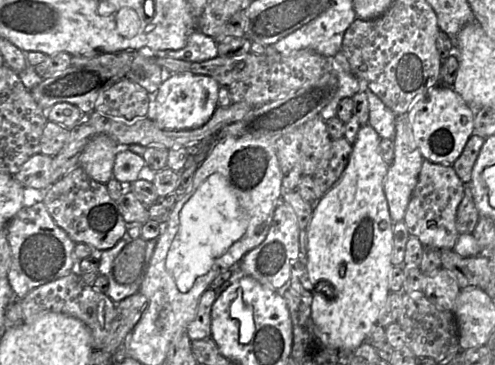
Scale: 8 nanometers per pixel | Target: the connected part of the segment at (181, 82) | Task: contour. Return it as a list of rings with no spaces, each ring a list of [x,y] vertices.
[[[183,72],[167,74],[157,92],[152,95],[146,118],[165,130],[188,130],[203,126],[216,110],[219,83],[207,75]]]

